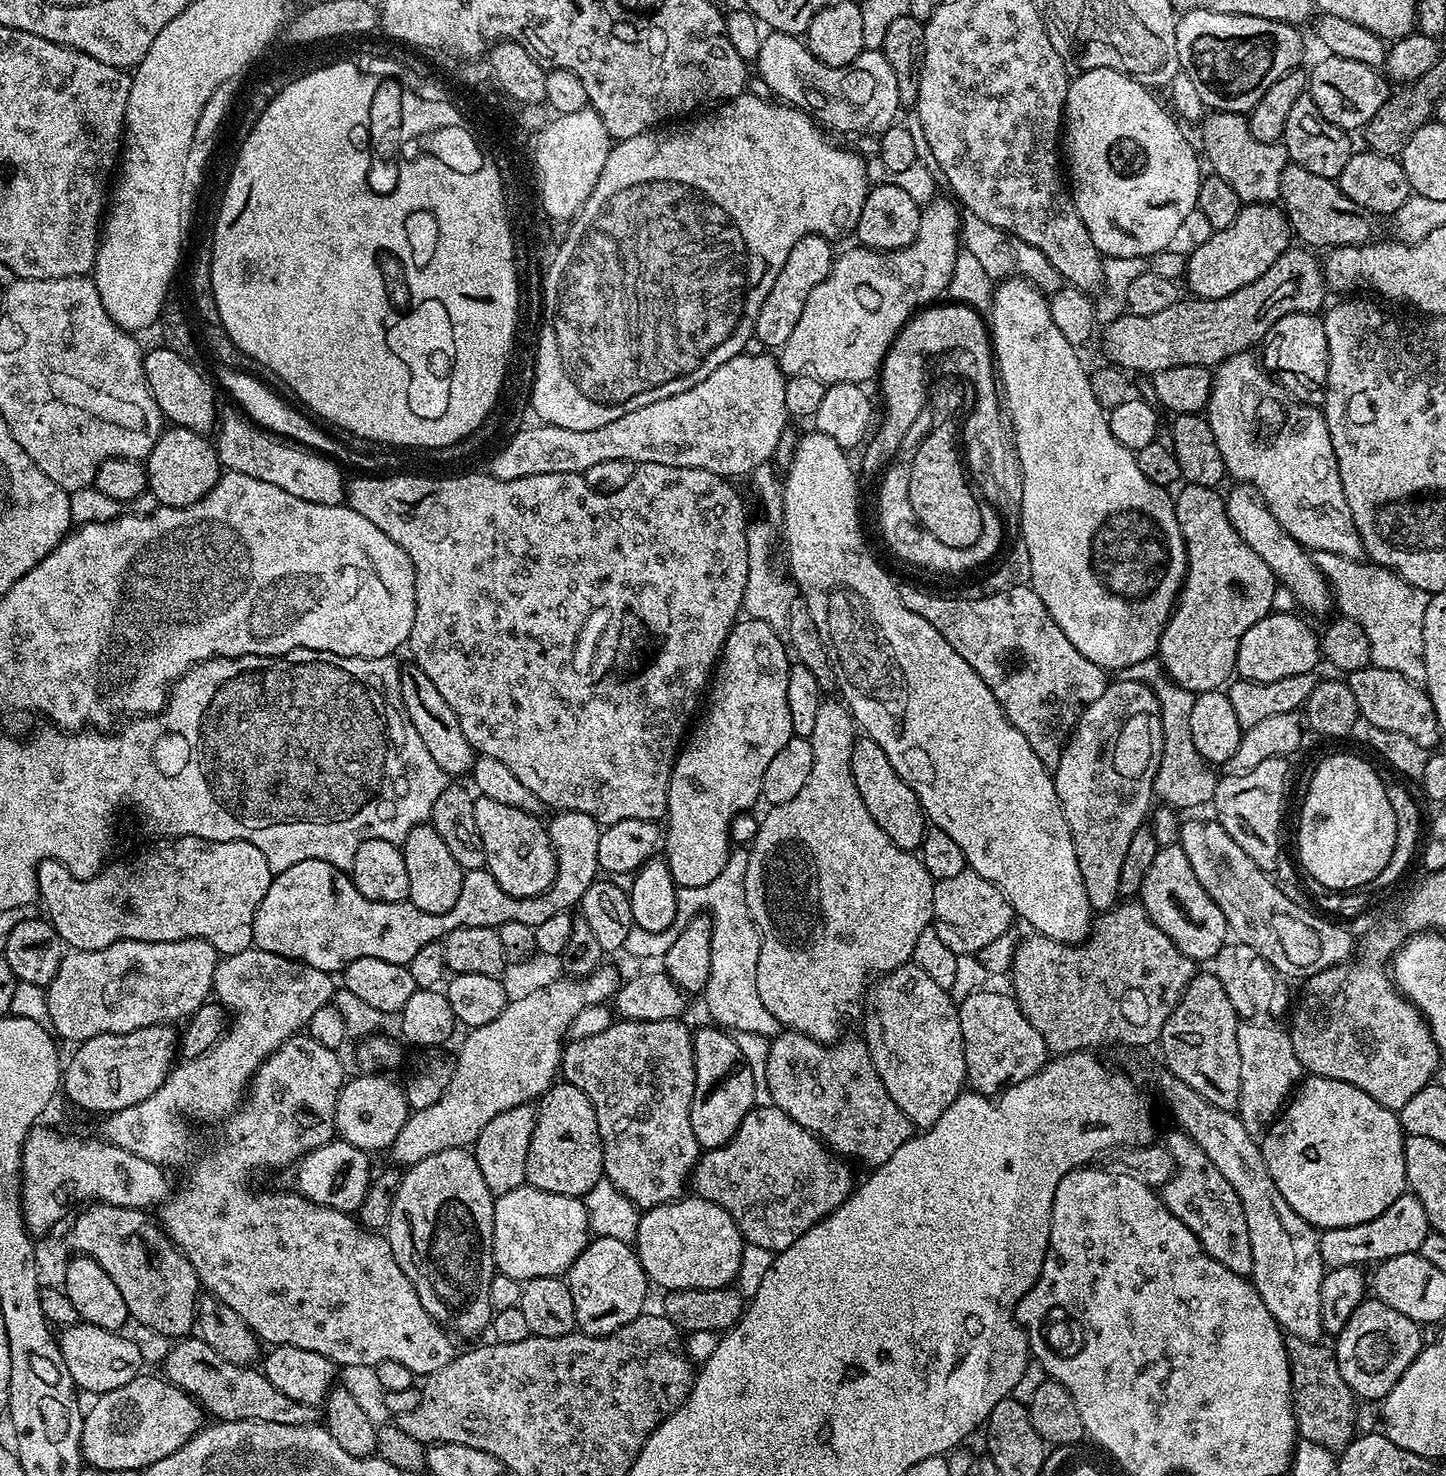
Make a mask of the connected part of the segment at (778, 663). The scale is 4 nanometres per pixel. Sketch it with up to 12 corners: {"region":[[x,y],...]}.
{"region":[[732,625],[668,787],[677,889],[722,874],[732,819],[793,736],[790,652]]}

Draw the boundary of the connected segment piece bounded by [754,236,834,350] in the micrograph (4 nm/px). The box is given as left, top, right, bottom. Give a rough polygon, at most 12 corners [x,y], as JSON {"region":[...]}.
{"region":[[827,236],[790,250],[762,310],[755,339],[783,348],[810,290],[830,274]]}

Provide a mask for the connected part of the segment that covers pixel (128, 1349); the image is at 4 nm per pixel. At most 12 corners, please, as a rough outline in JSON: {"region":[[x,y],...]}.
{"region":[[83,1322],[58,1336],[81,1393],[118,1390],[145,1367],[131,1335]]}

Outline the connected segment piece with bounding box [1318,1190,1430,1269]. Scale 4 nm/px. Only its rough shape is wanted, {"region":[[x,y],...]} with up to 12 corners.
{"region":[[1405,1190],[1370,1222],[1323,1229],[1325,1269],[1419,1252],[1426,1210]]}

